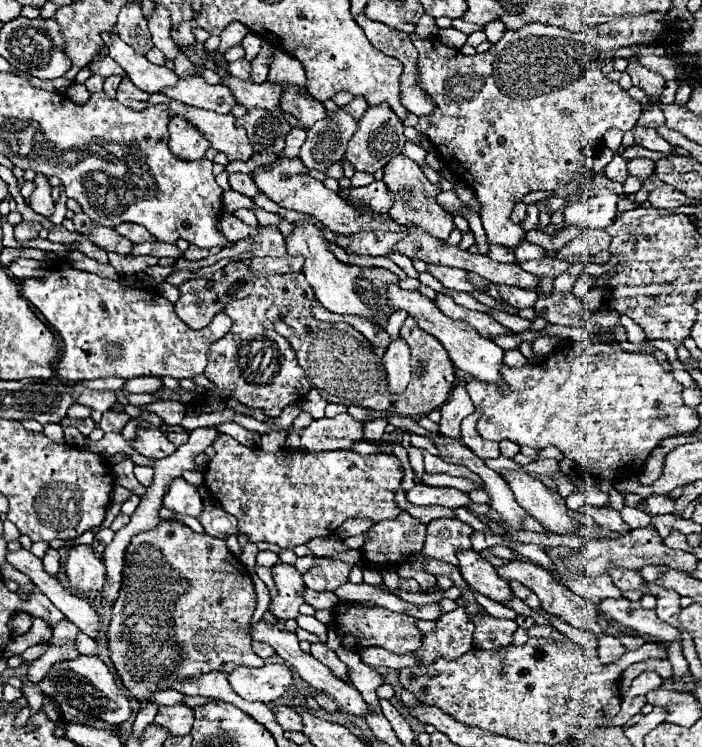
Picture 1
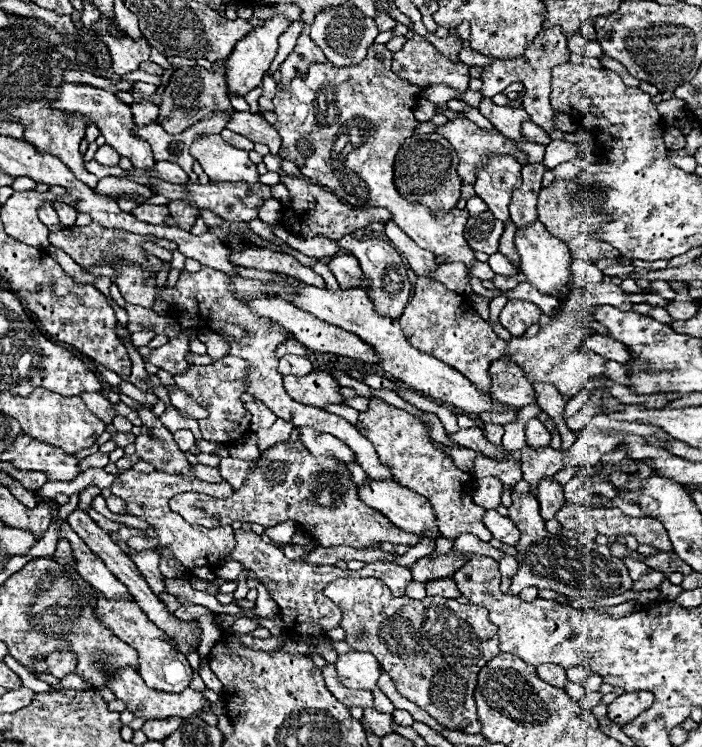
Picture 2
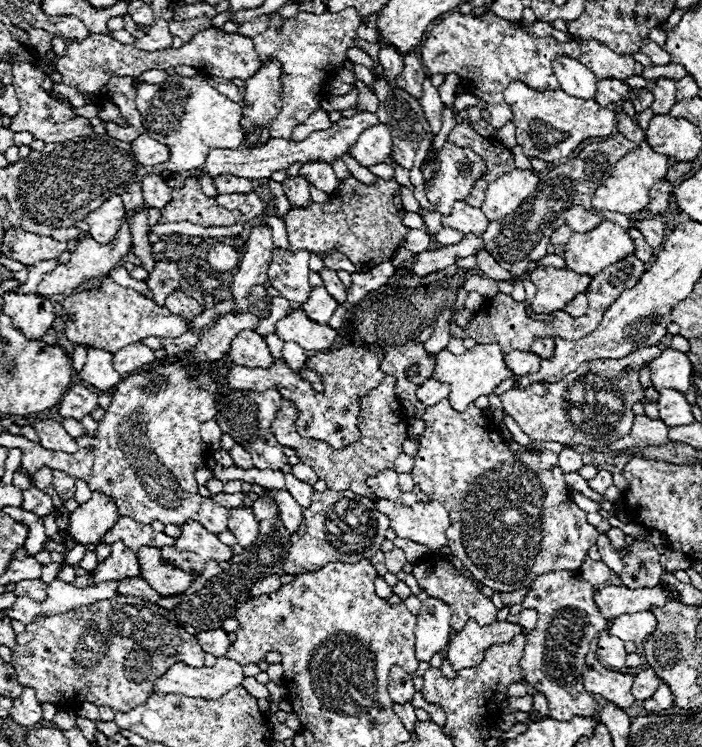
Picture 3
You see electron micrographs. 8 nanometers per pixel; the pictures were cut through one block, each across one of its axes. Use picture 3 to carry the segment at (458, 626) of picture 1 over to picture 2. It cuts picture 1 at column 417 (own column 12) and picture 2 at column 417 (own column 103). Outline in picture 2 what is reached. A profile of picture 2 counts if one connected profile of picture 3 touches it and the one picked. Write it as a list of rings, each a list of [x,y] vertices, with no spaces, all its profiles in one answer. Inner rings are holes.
[[[338,578],[324,588],[324,594],[342,610],[340,626],[346,632],[346,642],[354,650],[372,652],[382,668],[390,674],[396,684],[396,690],[432,718],[436,718],[446,728],[466,730],[470,722],[478,720],[474,704],[476,676],[490,658],[500,654],[496,626],[488,620],[486,608],[474,604],[460,604],[454,598],[426,596],[424,600],[410,600],[406,596],[396,598],[390,594],[388,586],[378,578]]]

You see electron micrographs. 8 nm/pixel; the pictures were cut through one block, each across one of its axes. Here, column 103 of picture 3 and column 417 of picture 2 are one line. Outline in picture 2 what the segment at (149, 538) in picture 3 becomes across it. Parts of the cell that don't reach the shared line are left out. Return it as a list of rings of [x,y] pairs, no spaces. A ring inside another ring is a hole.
[[[300,440],[278,442],[264,450],[256,468],[252,468],[244,478],[242,488],[234,490],[230,498],[220,500],[198,492],[182,492],[172,496],[170,508],[186,522],[206,528],[230,526],[234,522],[250,522],[272,528],[280,522],[294,520],[324,548],[370,548],[384,542],[414,546],[420,540],[416,534],[396,528],[386,516],[360,500],[358,486],[352,482],[346,464],[330,456],[312,456]]]

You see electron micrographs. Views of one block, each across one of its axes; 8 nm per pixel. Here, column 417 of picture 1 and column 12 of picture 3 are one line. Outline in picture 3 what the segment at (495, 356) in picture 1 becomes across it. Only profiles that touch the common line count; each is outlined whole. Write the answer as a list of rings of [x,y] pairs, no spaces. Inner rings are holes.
[[[4,294],[2,312],[8,314],[14,324],[26,332],[28,338],[42,338],[56,320],[54,302],[46,296],[36,294]]]

